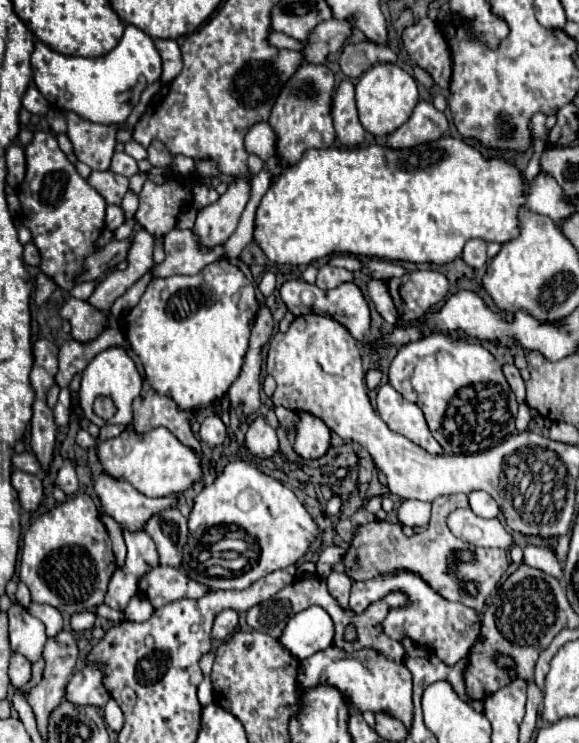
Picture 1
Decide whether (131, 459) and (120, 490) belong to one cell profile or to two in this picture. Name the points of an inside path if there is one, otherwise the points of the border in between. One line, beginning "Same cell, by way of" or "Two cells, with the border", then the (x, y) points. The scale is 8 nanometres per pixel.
Two cells, with the border (103, 472), (114, 479), (127, 481), (142, 495), (146, 495), (146, 497), (167, 497), (168, 495), (176, 494)

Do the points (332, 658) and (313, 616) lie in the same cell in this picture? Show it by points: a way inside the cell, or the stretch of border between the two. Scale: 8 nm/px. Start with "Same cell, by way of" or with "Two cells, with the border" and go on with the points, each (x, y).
Two cells, with the border (299, 660), (307, 659), (308, 657), (314, 655), (314, 653), (322, 651), (322, 649), (331, 647), (333, 644)

